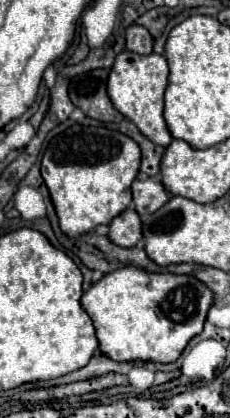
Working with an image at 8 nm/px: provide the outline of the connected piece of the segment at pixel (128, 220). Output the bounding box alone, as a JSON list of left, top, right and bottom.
[109,206,143,248]

